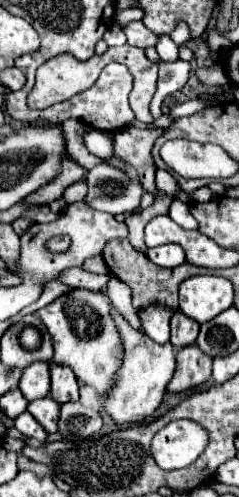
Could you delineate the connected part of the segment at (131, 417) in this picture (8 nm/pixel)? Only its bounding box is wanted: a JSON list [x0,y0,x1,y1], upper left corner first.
[103,305,175,425]

